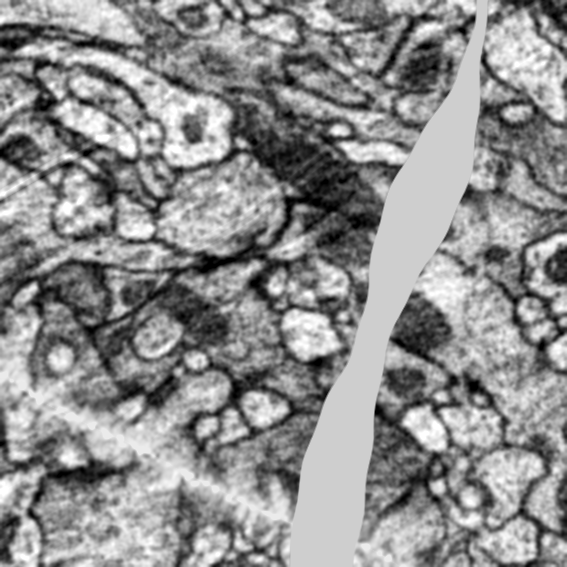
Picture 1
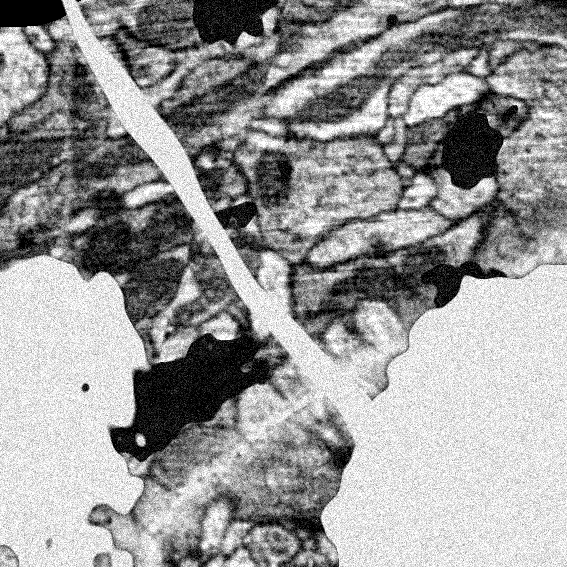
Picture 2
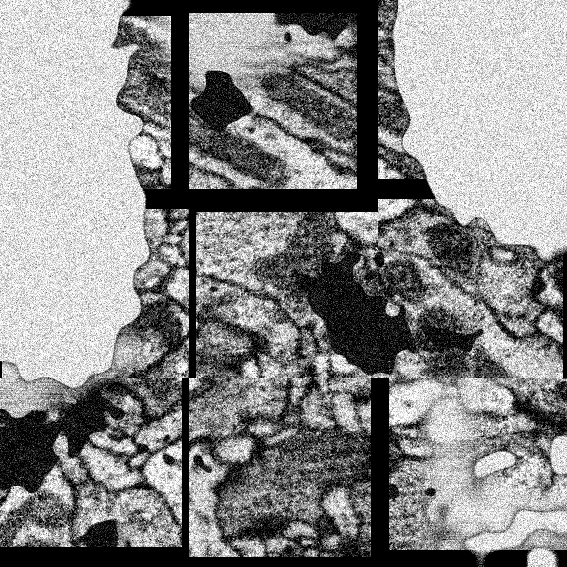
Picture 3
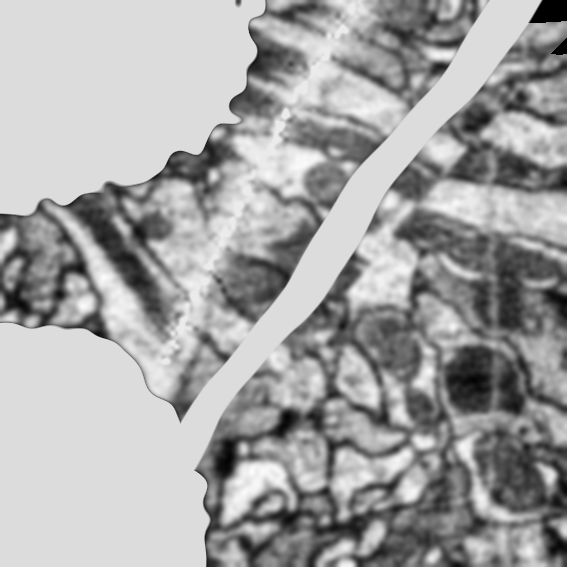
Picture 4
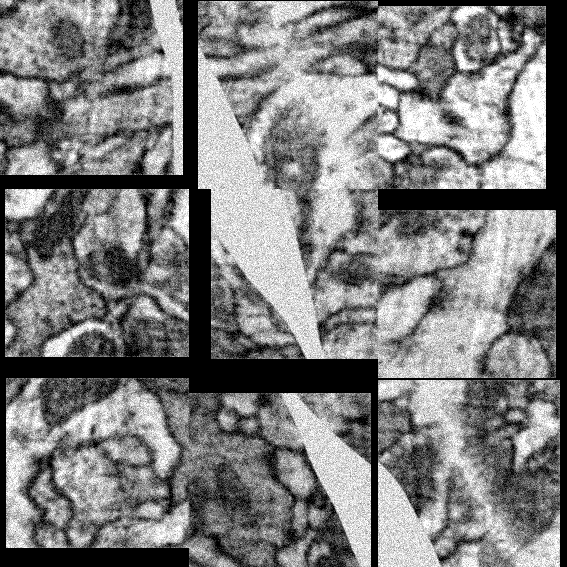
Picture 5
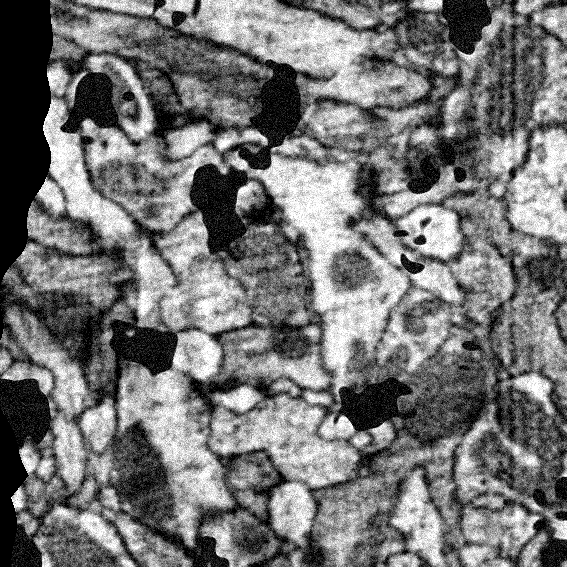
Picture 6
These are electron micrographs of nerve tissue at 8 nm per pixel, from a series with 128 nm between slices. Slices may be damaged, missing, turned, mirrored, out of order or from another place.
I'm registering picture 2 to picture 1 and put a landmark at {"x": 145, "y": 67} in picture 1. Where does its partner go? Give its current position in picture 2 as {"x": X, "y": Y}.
{"x": 374, "y": 48}

